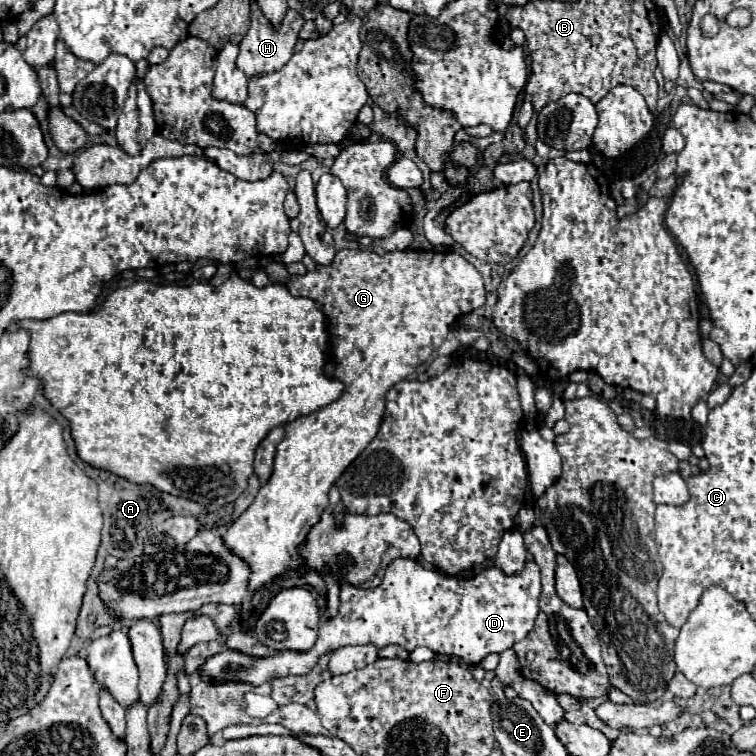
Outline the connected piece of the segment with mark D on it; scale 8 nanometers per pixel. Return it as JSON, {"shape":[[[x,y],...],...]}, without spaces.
{"shape":[[[395,559],[387,567],[385,577],[377,589],[365,591],[365,589],[357,589],[353,585],[343,585],[341,587],[341,607],[339,607],[339,613],[335,619],[327,619],[323,615],[325,597],[317,597],[317,603],[321,609],[321,627],[319,627],[317,643],[309,651],[305,651],[305,653],[277,651],[273,657],[257,659],[257,657],[251,657],[245,653],[225,649],[223,653],[213,655],[205,661],[205,665],[201,667],[201,675],[207,679],[213,679],[217,683],[243,681],[243,683],[251,683],[251,685],[261,685],[261,683],[271,681],[273,677],[281,677],[281,675],[307,675],[323,653],[345,647],[345,645],[365,645],[365,643],[373,643],[379,649],[385,645],[397,643],[407,651],[413,651],[417,647],[429,647],[437,655],[457,655],[467,665],[477,665],[489,653],[503,653],[505,649],[511,649],[515,641],[527,637],[527,633],[533,629],[537,613],[539,613],[539,593],[541,593],[541,581],[539,581],[539,567],[535,561],[529,561],[525,565],[525,569],[513,577],[505,575],[497,567],[489,567],[471,579],[461,579],[461,577],[443,575],[435,569],[425,569],[423,565],[419,565],[419,561]]]}

